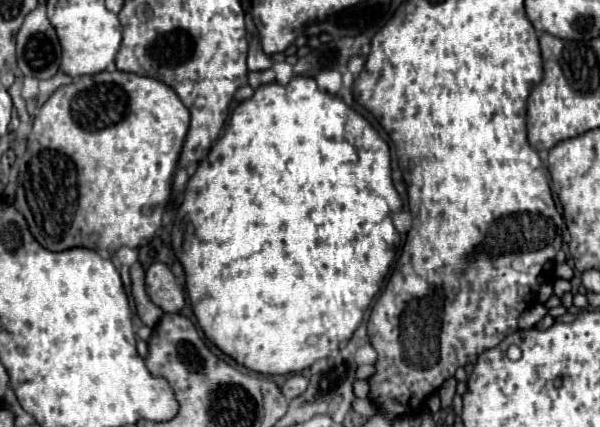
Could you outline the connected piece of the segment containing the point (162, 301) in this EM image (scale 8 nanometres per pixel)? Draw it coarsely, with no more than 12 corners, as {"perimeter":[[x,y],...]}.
{"perimeter":[[163,262],[147,268],[145,286],[163,312],[179,312],[185,296]]}

